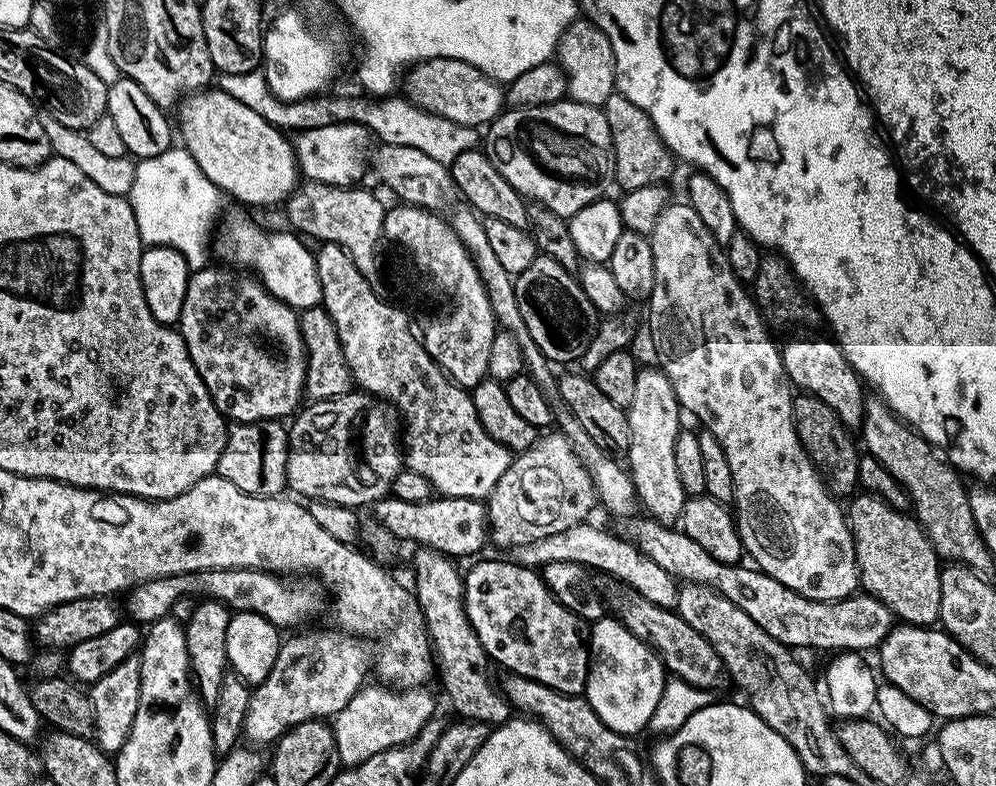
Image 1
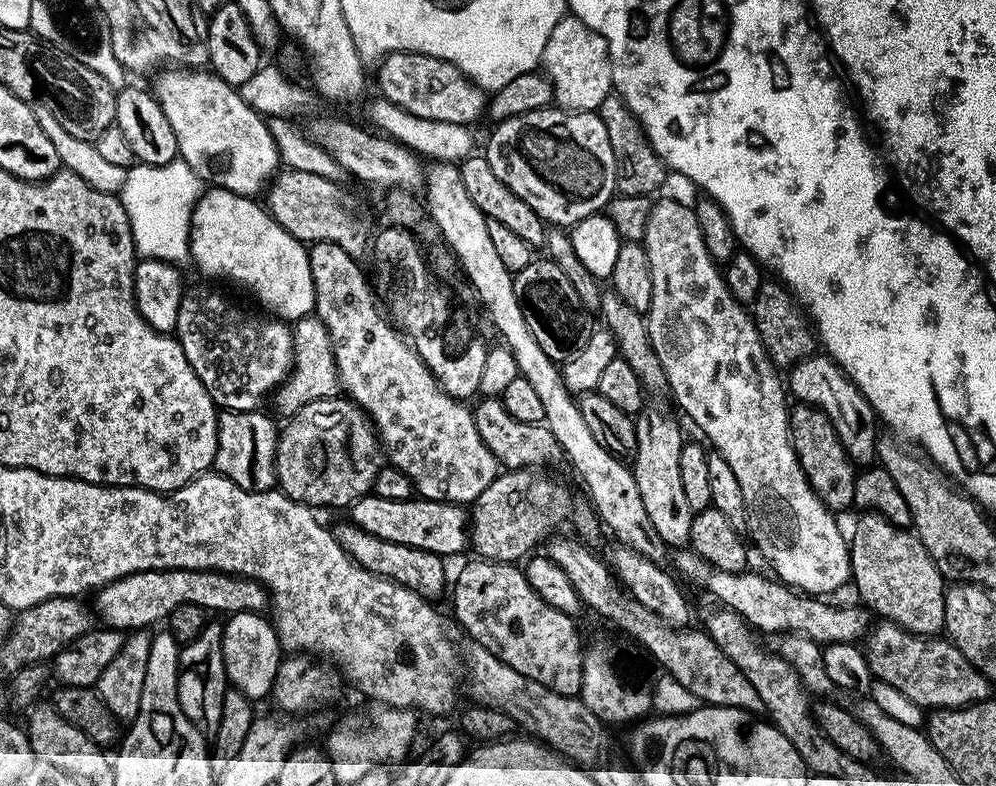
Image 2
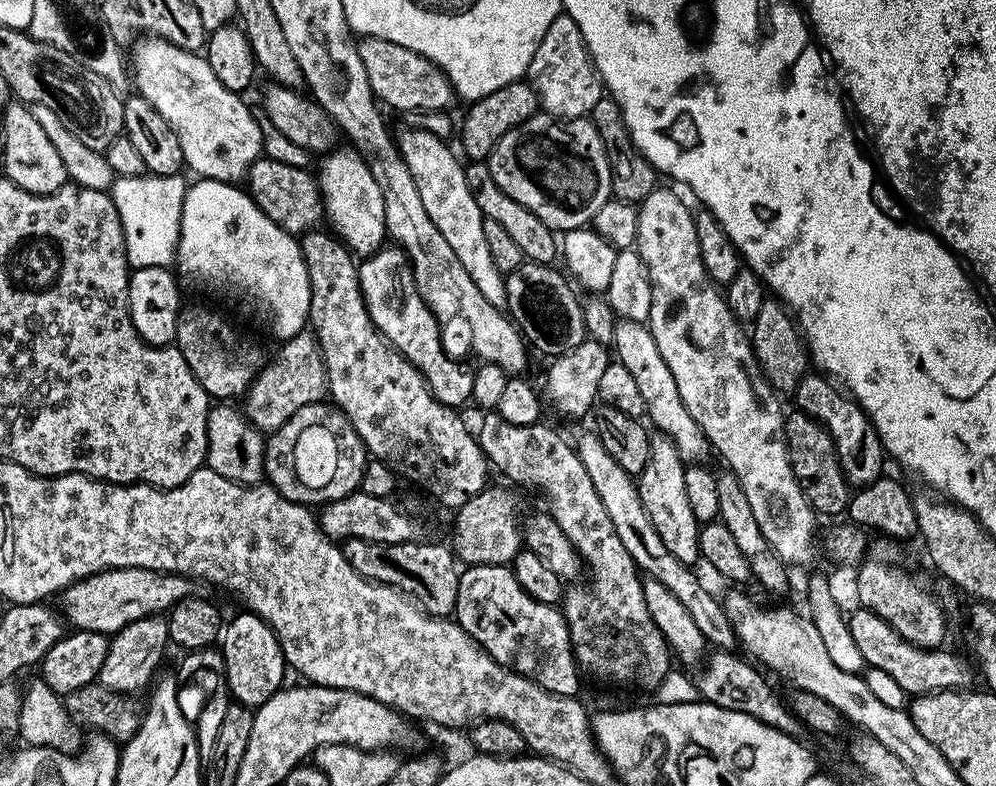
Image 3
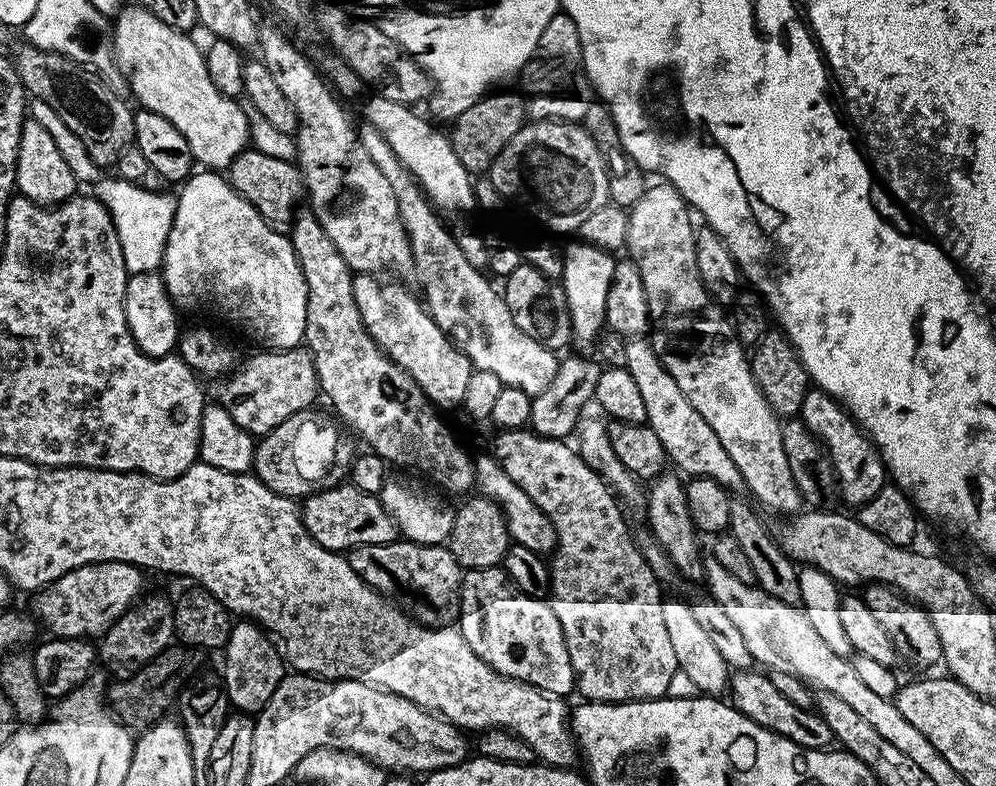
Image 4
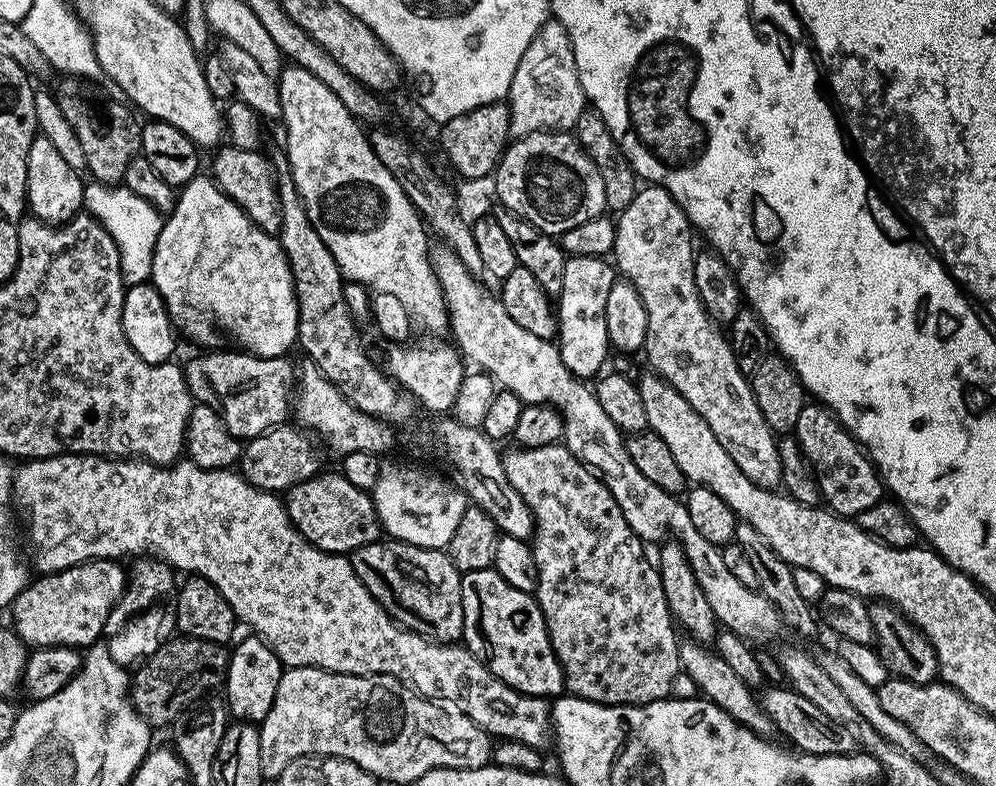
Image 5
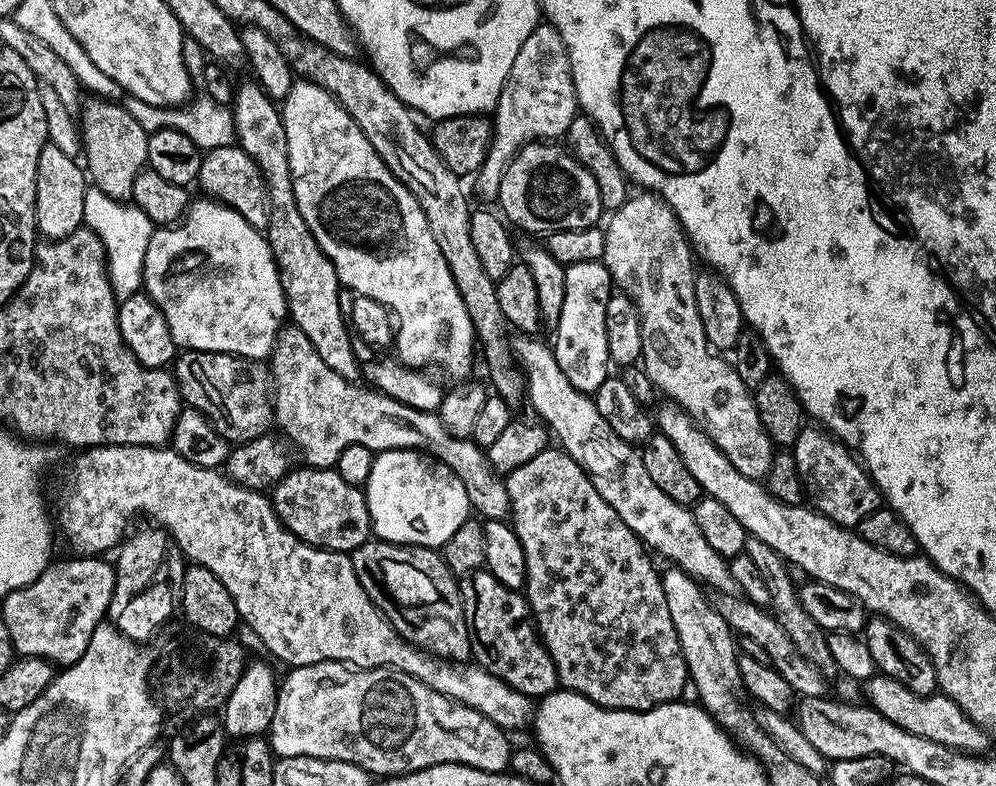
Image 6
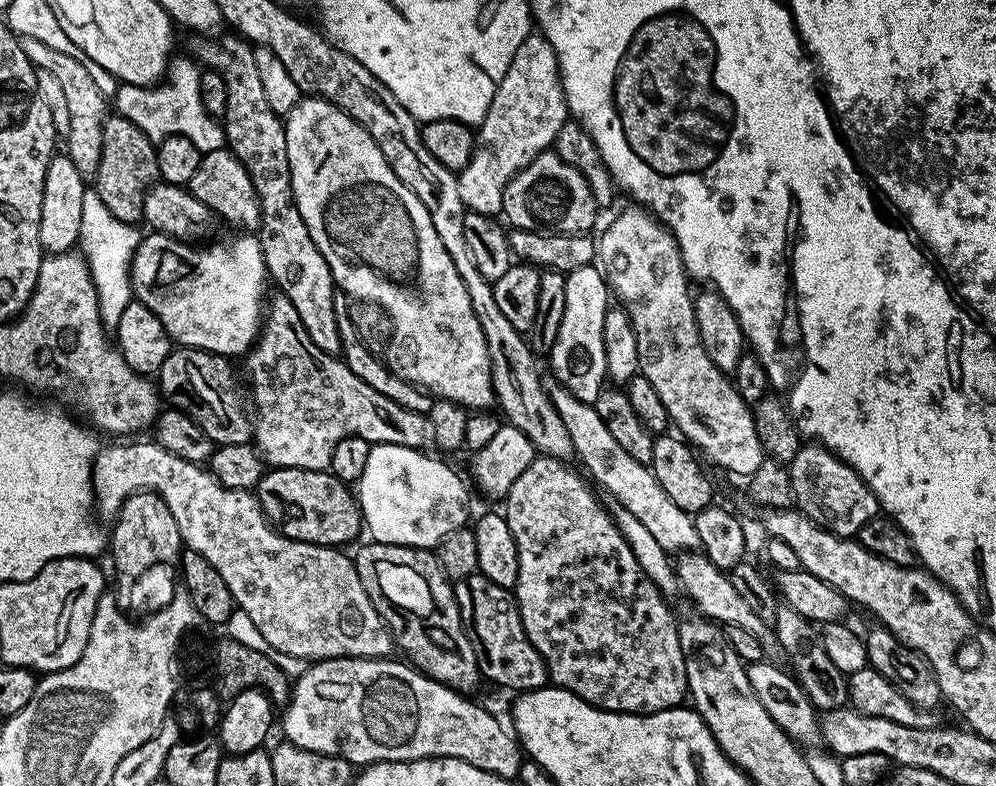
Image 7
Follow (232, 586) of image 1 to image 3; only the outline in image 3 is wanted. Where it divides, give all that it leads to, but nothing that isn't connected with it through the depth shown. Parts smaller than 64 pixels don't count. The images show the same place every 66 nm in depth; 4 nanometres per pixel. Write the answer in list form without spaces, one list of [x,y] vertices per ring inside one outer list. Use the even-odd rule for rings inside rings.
[[[107,568],[104,572],[90,574],[86,579],[74,582],[69,588],[65,588],[59,593],[58,608],[73,629],[113,634],[128,624],[139,624],[145,618],[155,617],[152,616],[155,612],[167,613],[176,603],[193,595],[192,584],[193,581],[187,576],[155,572],[149,568]]]

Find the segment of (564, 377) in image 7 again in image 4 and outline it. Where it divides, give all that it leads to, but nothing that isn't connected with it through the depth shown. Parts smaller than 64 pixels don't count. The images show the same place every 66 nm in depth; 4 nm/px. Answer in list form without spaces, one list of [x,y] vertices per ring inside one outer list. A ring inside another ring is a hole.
[[[583,242],[575,243],[563,249],[564,275],[562,277],[562,287],[570,310],[572,338],[577,345],[579,343],[595,345],[606,328],[604,323],[606,294],[610,294],[610,282],[614,278],[617,257],[611,252],[603,252],[601,248]]]

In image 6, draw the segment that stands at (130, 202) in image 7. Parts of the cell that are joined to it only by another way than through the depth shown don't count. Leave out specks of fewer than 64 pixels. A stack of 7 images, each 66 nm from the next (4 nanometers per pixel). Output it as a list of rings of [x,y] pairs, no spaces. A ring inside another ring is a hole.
[[[88,98],[78,112],[78,127],[82,133],[82,156],[88,159],[86,176],[91,187],[102,190],[115,200],[127,201],[134,190],[134,178],[143,172],[148,162],[148,134],[115,100]]]

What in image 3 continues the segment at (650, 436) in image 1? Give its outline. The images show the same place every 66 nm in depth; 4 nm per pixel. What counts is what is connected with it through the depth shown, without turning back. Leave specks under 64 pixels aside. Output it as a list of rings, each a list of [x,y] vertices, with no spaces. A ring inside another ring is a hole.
[[[656,434],[650,439],[650,458],[646,462],[646,470],[638,477],[638,487],[642,506],[654,522],[654,530],[658,530],[658,538],[662,538],[662,546],[678,558],[678,562],[692,566],[700,560],[700,530],[693,512],[690,511],[690,497],[686,495],[686,463],[679,456],[674,442],[669,436]]]

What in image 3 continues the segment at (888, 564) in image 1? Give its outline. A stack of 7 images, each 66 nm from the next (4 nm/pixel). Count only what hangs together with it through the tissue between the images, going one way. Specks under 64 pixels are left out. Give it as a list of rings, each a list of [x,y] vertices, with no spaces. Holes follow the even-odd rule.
[[[865,559],[855,569],[856,596],[859,607],[878,614],[906,642],[919,648],[944,648],[944,639],[948,636],[948,620],[944,617],[944,608],[936,601],[936,596],[920,580],[915,580],[908,572],[900,568],[891,568],[880,560]]]

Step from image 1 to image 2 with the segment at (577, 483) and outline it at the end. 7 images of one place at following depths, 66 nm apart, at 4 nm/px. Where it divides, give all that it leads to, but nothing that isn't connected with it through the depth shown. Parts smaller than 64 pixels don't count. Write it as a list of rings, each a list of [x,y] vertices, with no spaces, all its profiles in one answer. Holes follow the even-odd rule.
[[[543,467],[501,471],[470,505],[471,551],[476,551],[473,553],[481,560],[516,564],[535,549],[532,547],[540,539],[545,539],[544,532],[555,533],[559,529],[556,527],[573,512],[567,490]]]

